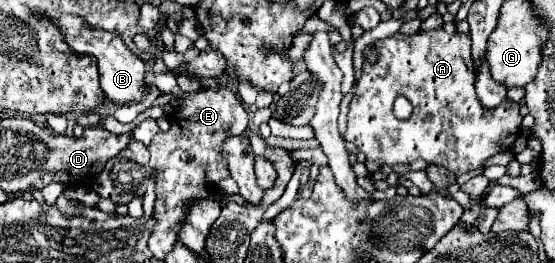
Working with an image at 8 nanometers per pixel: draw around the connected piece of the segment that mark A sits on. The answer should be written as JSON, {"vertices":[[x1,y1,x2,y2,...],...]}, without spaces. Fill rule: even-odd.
{"vertices":[[444,29,420,31,412,37,396,33,388,39,376,41,374,47,378,51,378,61,374,65,364,63,364,73,356,85,348,111,348,127,344,131,344,141,354,143,366,155,366,167,370,173,378,171,384,163,396,165,424,159,426,163,446,167,454,175,462,175,472,169,480,169,486,159,512,147,522,123,520,105,514,101,504,101,504,105,498,105,496,109,480,105,480,99,474,91,474,61,470,55,468,35,450,35],[398,95,404,95,414,107,412,117,406,121,396,119,392,113,392,105]]}

